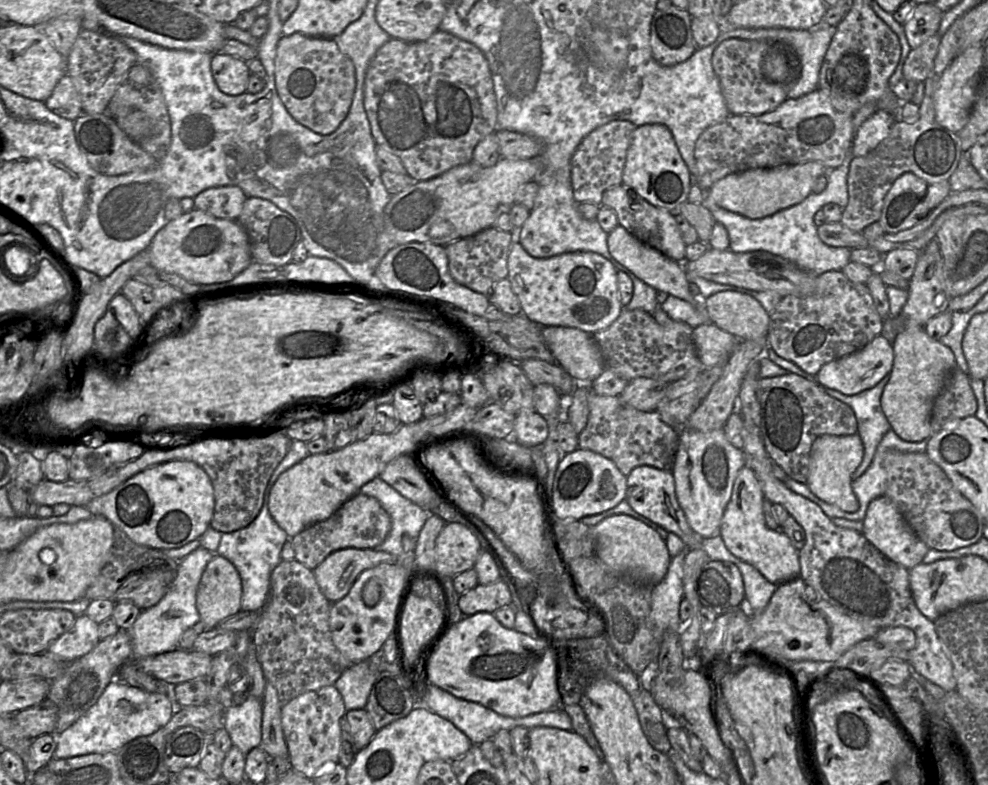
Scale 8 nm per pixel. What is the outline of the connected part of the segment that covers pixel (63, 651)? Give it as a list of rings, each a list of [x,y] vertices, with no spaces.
[[[86,614],[75,618],[73,626],[51,643],[45,653],[72,662],[89,653],[100,642],[98,623]]]

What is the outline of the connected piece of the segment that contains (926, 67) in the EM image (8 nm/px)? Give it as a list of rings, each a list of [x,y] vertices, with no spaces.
[[[937,32],[919,47],[912,49],[903,65],[903,77],[907,80],[924,82],[932,73],[942,36]]]

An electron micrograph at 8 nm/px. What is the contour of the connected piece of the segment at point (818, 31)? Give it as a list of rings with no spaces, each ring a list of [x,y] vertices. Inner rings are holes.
[[[723,24],[723,34],[731,38],[743,40],[767,40],[767,42],[779,43],[782,46],[793,49],[800,58],[802,65],[801,76],[796,85],[789,91],[788,99],[795,99],[808,94],[818,88],[819,74],[824,60],[824,56],[829,48],[831,40],[836,32],[836,26],[820,25],[808,30],[795,30],[787,28],[769,29],[747,29],[747,28],[727,28]]]

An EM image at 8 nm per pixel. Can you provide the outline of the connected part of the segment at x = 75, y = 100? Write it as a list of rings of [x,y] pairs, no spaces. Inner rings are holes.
[[[67,73],[44,103],[54,114],[73,122],[83,113],[79,93]]]

